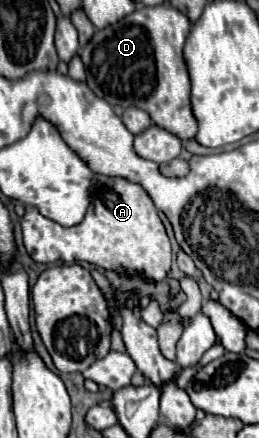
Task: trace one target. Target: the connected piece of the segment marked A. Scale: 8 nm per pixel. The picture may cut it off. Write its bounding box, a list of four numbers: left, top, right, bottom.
[22,174,172,282]

